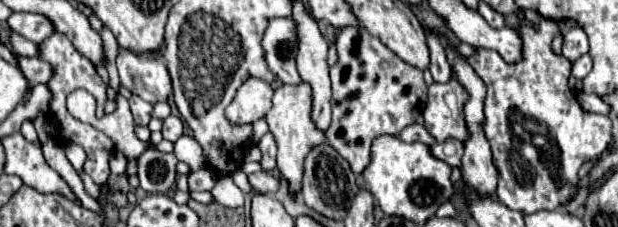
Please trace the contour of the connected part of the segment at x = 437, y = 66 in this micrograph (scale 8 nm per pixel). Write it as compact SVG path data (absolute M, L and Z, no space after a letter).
M427 31L425 37L427 37L429 53L431 53L431 65L429 65L429 71L431 71L431 75L433 75L435 81L445 83L445 81L449 81L449 77L451 77L451 65L447 63L445 47L443 47L439 35L435 35L433 31Z

